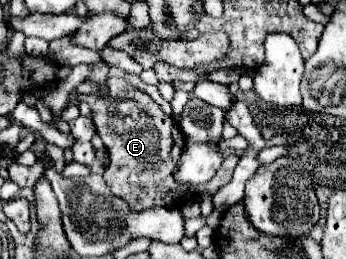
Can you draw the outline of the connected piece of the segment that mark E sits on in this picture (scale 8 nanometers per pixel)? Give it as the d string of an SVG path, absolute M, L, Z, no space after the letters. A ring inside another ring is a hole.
M125 79L123 81L107 81L109 97L79 97L87 101L93 111L93 123L99 137L109 151L109 167L103 173L103 179L115 197L123 197L131 211L143 211L153 207L181 207L185 201L199 195L213 195L223 185L227 185L233 177L233 169L239 163L239 155L231 153L217 175L197 187L187 187L175 181L177 157L185 145L185 137L177 125L177 121L163 113L161 105L155 103L149 95L133 89Z

